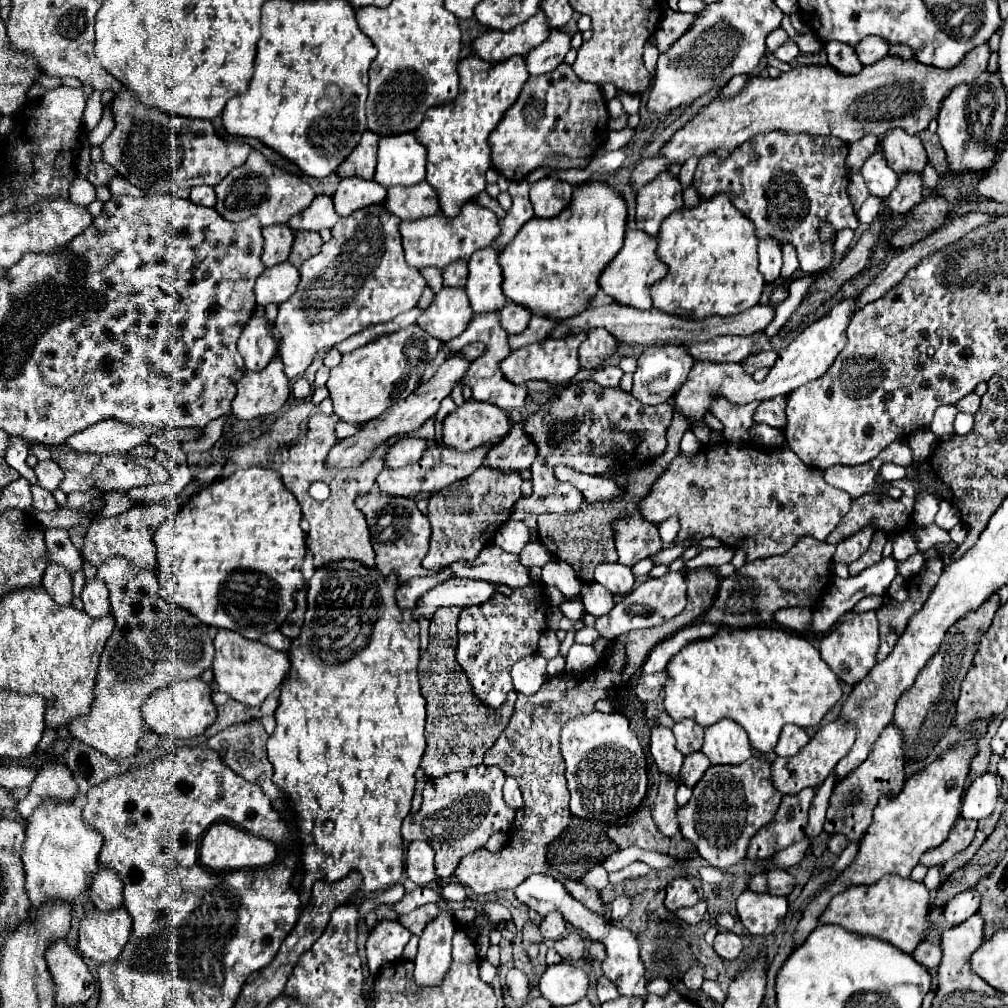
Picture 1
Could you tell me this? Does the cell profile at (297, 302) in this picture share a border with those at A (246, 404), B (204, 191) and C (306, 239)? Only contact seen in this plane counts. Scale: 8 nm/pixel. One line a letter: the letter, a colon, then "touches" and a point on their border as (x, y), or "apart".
A: touches (283, 366)
B: apart
C: touches (312, 255)

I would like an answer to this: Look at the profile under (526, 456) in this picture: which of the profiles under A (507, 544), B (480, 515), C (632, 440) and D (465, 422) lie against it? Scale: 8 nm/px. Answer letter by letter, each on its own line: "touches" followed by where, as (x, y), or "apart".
A: apart
B: touches (501, 468)
C: touches (533, 441)
D: touches (505, 434)

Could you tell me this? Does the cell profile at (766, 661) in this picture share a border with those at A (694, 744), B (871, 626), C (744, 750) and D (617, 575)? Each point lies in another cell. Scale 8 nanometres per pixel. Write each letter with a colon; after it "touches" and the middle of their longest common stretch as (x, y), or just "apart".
A: touches (692, 719)
B: touches (828, 665)
C: touches (737, 723)
D: apart

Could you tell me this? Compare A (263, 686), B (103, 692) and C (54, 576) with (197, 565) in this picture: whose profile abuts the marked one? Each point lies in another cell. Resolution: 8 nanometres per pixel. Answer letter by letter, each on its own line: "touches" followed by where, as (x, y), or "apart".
A: touches (239, 633)
B: touches (185, 609)
C: apart

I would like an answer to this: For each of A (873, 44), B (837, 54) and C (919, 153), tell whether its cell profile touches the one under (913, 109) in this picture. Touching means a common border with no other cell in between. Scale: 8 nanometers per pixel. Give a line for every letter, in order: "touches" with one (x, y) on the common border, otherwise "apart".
A: touches (876, 62)
B: touches (845, 72)
C: touches (901, 129)

